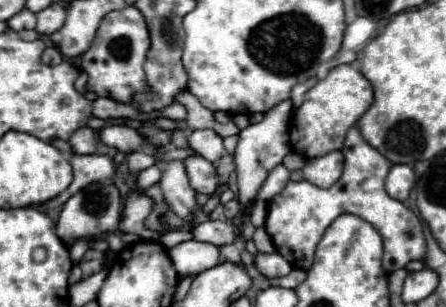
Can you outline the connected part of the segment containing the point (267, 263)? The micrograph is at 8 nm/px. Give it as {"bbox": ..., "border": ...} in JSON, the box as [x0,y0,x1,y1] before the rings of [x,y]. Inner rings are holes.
{"bbox":[254,253,292,277],"border":[[[258,253],[254,259],[254,265],[266,275],[266,277],[282,277],[292,271],[292,265],[280,255],[280,253]]]}

